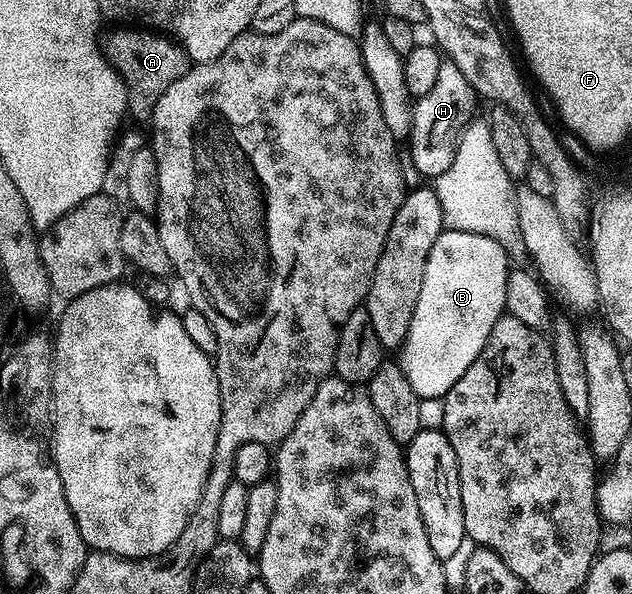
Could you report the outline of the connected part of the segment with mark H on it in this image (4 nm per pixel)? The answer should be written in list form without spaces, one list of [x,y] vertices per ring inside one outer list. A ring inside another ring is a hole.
[[[441,60],[438,67],[438,80],[426,95],[415,98],[412,107],[412,165],[424,177],[435,179],[442,175],[442,171],[450,168],[454,163],[456,142],[468,122],[473,120],[476,109],[476,93],[473,82],[458,71],[453,61]]]

